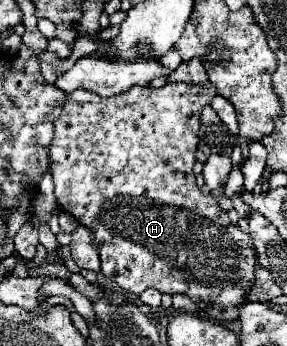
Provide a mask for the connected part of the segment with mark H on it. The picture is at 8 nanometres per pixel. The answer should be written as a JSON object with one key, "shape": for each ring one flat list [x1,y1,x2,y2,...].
{"shape":[[169,82,163,88,151,88,151,86,133,86,131,90,125,90,117,96,101,98,89,90,75,90,67,96,67,102,63,104,63,112,55,122,55,138,51,144,51,176,55,182,55,198,59,206,67,212,71,212,79,224,87,226,95,234,95,246,101,256,101,274,119,284,123,290,131,294,141,294,145,288,155,288,159,292,167,294,185,294,189,296,211,320,217,322,231,322,237,318,237,310,241,306,243,294,247,294,253,286,253,270,257,262,257,252,251,244,249,234,245,234,239,226,231,224,225,210,217,206,217,200,211,194,203,194,195,182,193,164,195,164,195,152,199,146,199,128,201,128,201,110,203,106,209,106,213,96,217,94,215,86,207,82,205,86,189,86,185,82]]}

